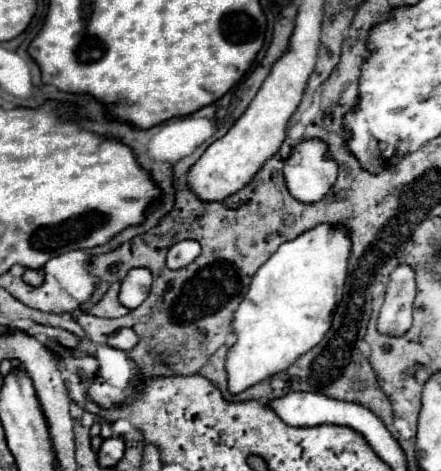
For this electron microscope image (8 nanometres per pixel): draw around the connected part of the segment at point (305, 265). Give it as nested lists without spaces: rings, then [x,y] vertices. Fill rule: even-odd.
[[[317,225],[311,231],[301,233],[293,241],[283,243],[253,275],[251,285],[239,307],[235,309],[231,331],[237,337],[227,349],[225,371],[227,371],[227,391],[231,395],[243,393],[245,389],[277,375],[295,363],[301,355],[313,349],[331,327],[331,317],[335,305],[341,301],[343,283],[347,277],[347,259],[351,253],[351,239],[343,227]]]

